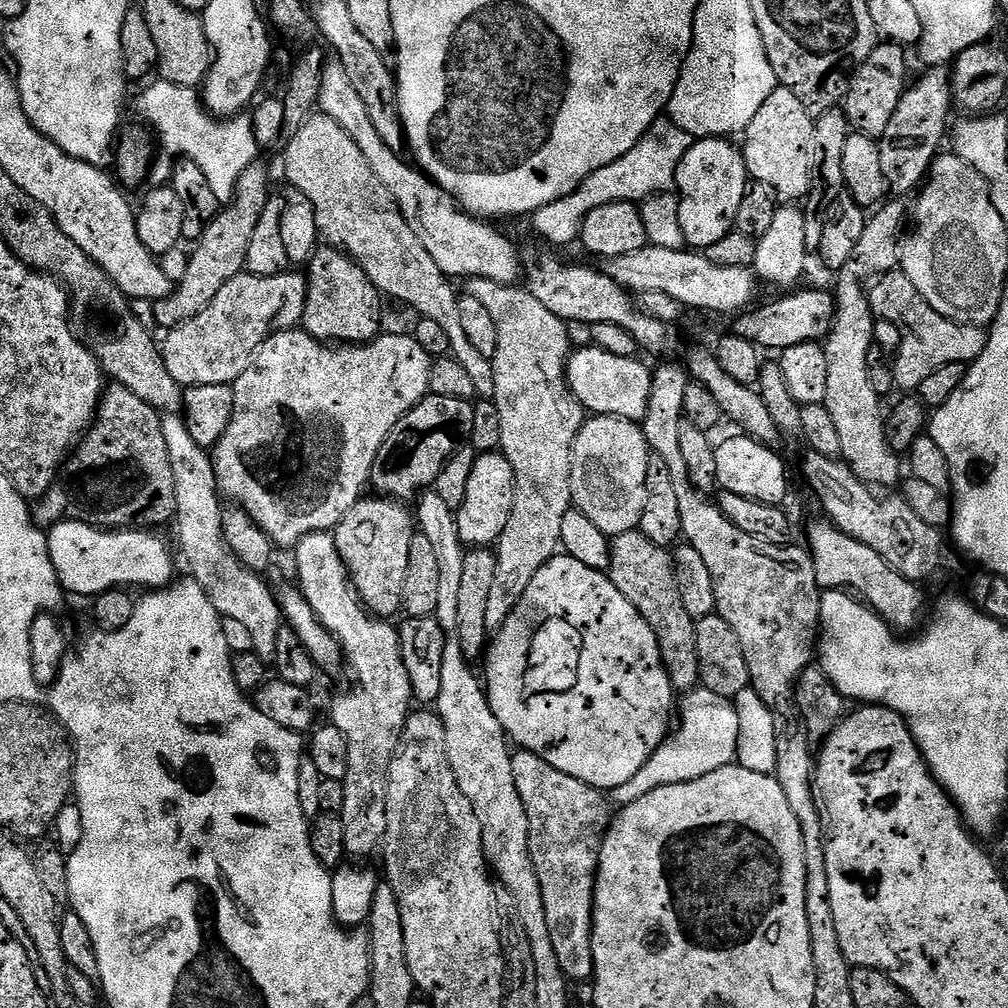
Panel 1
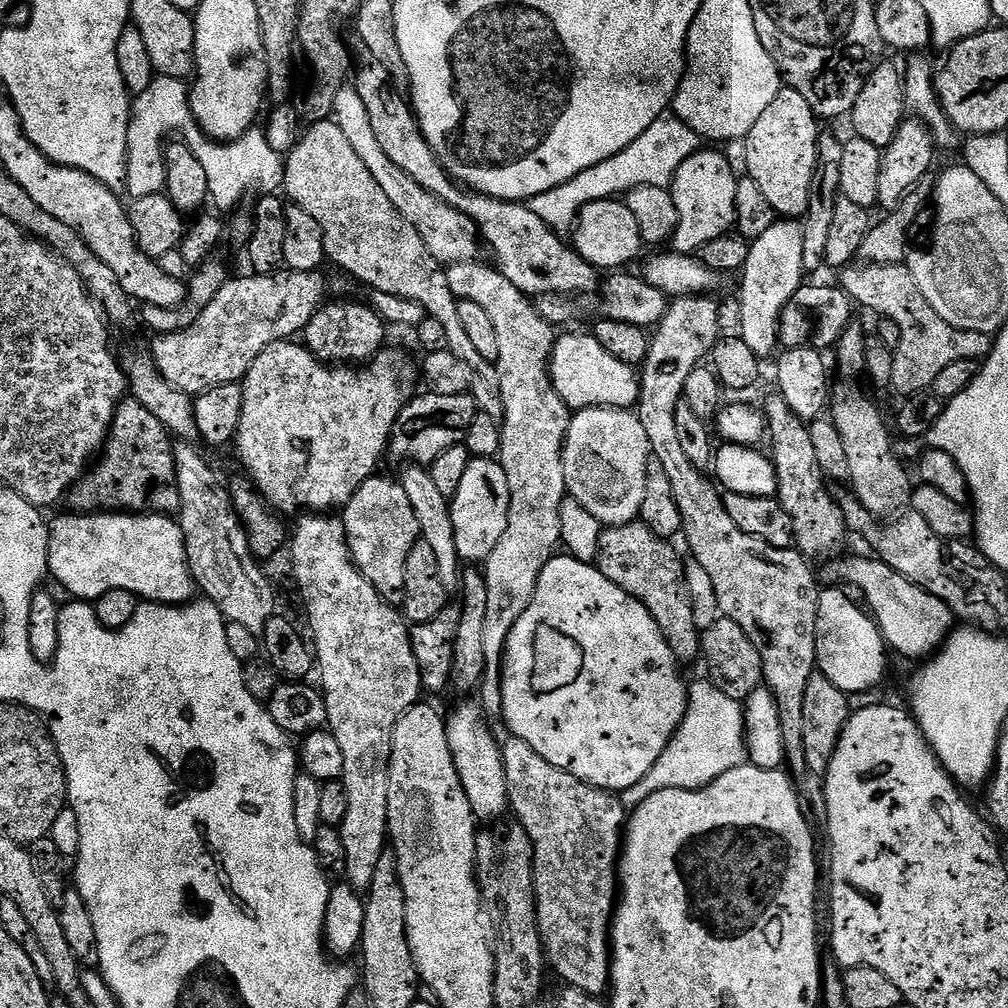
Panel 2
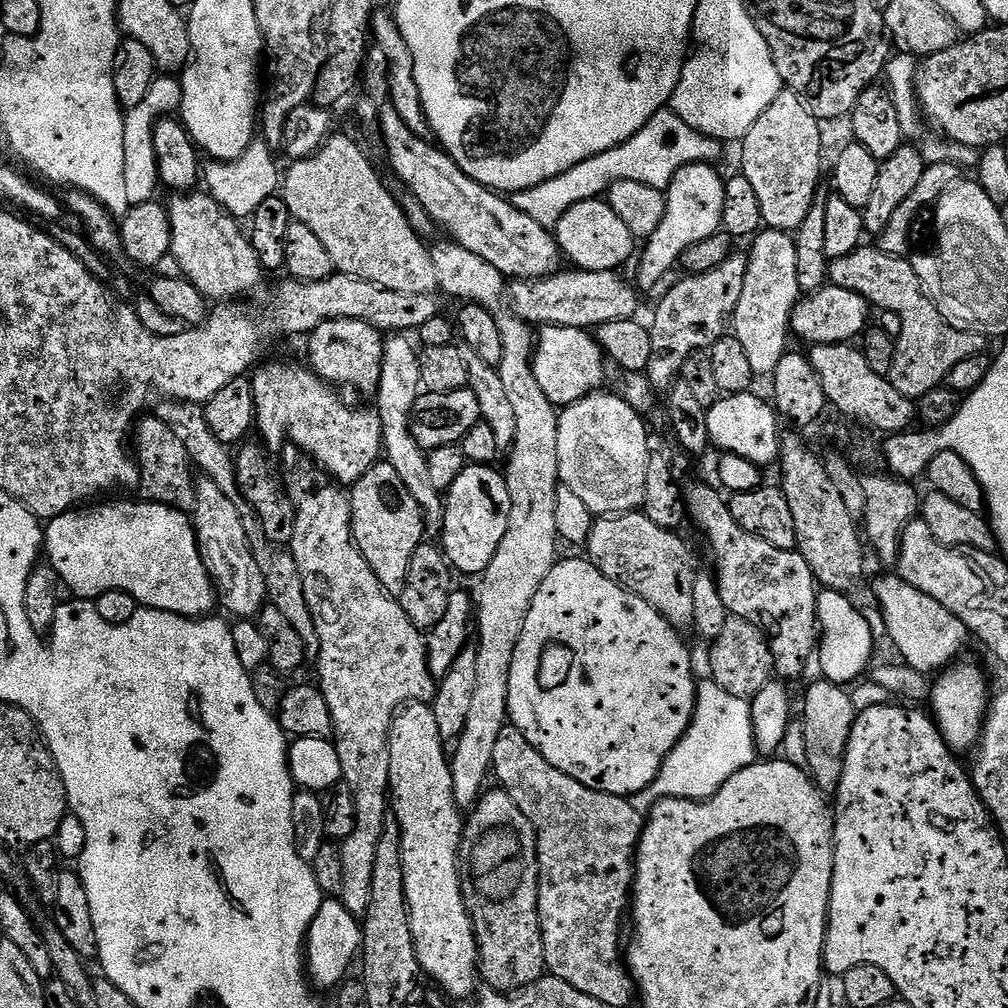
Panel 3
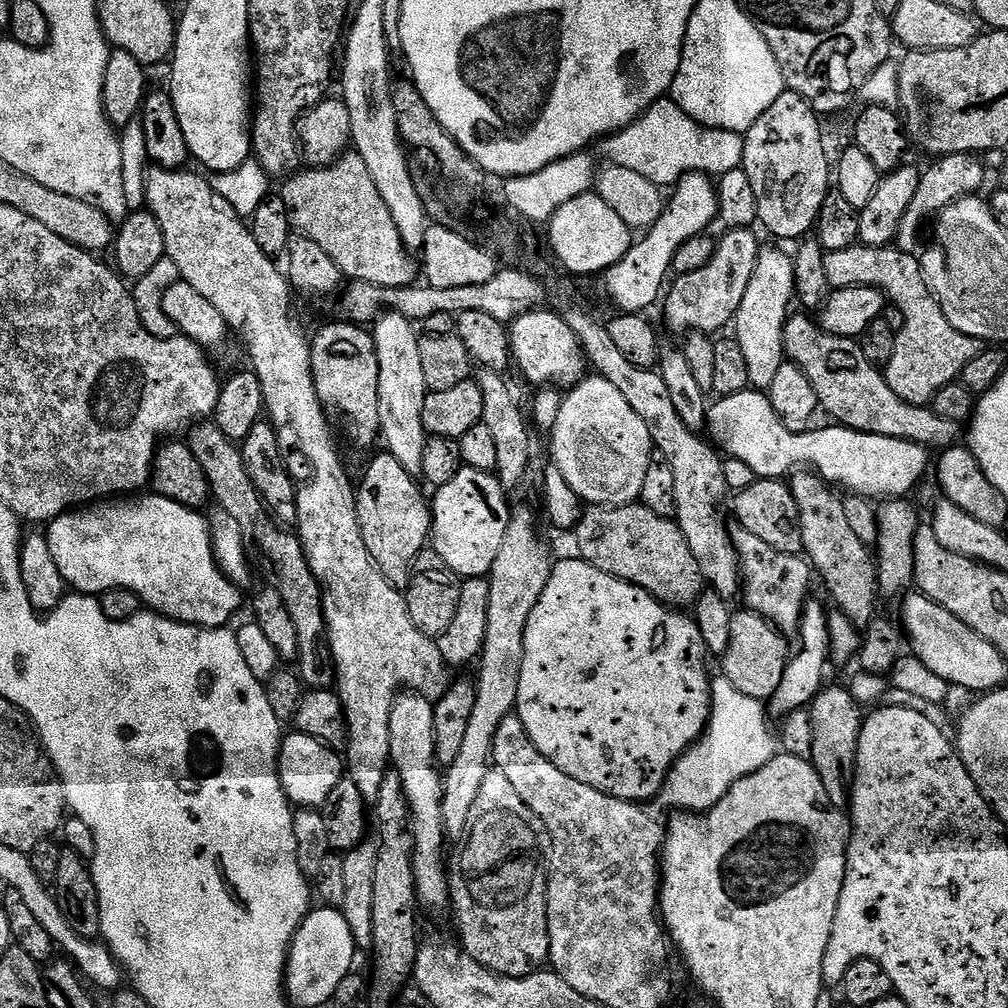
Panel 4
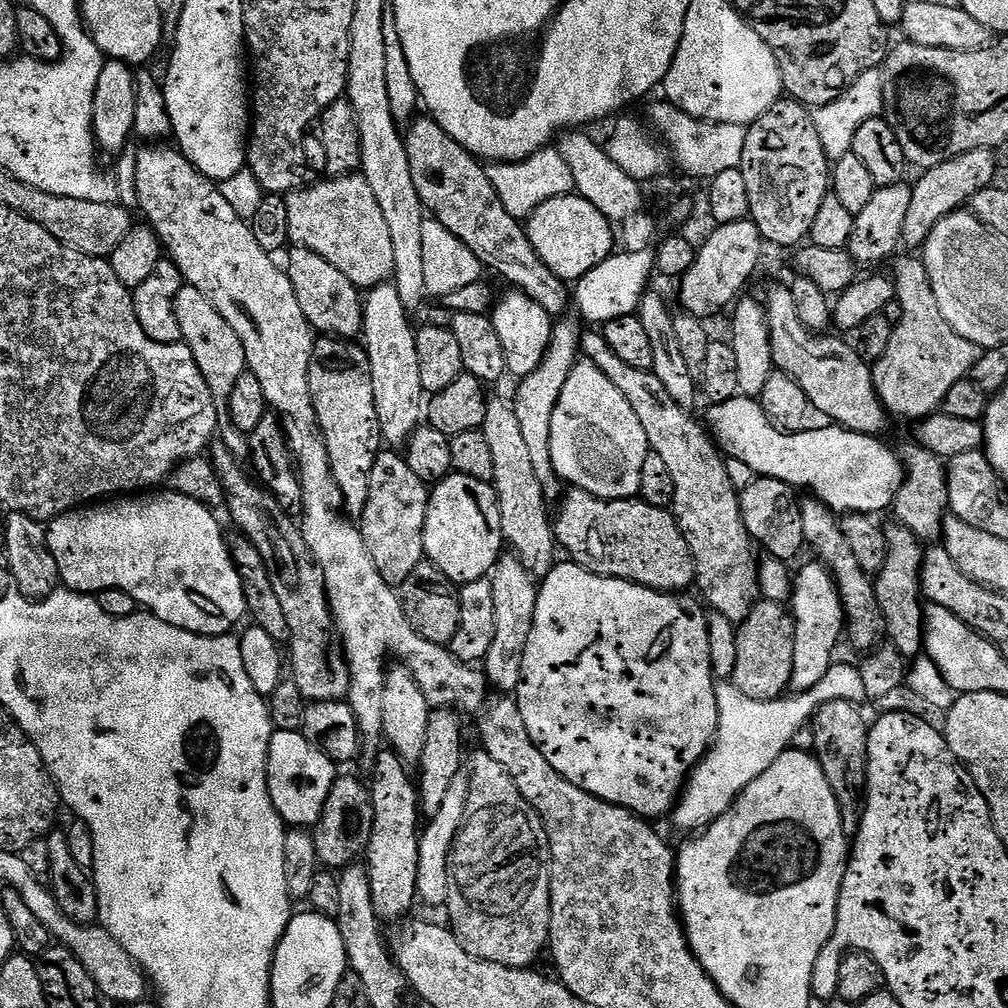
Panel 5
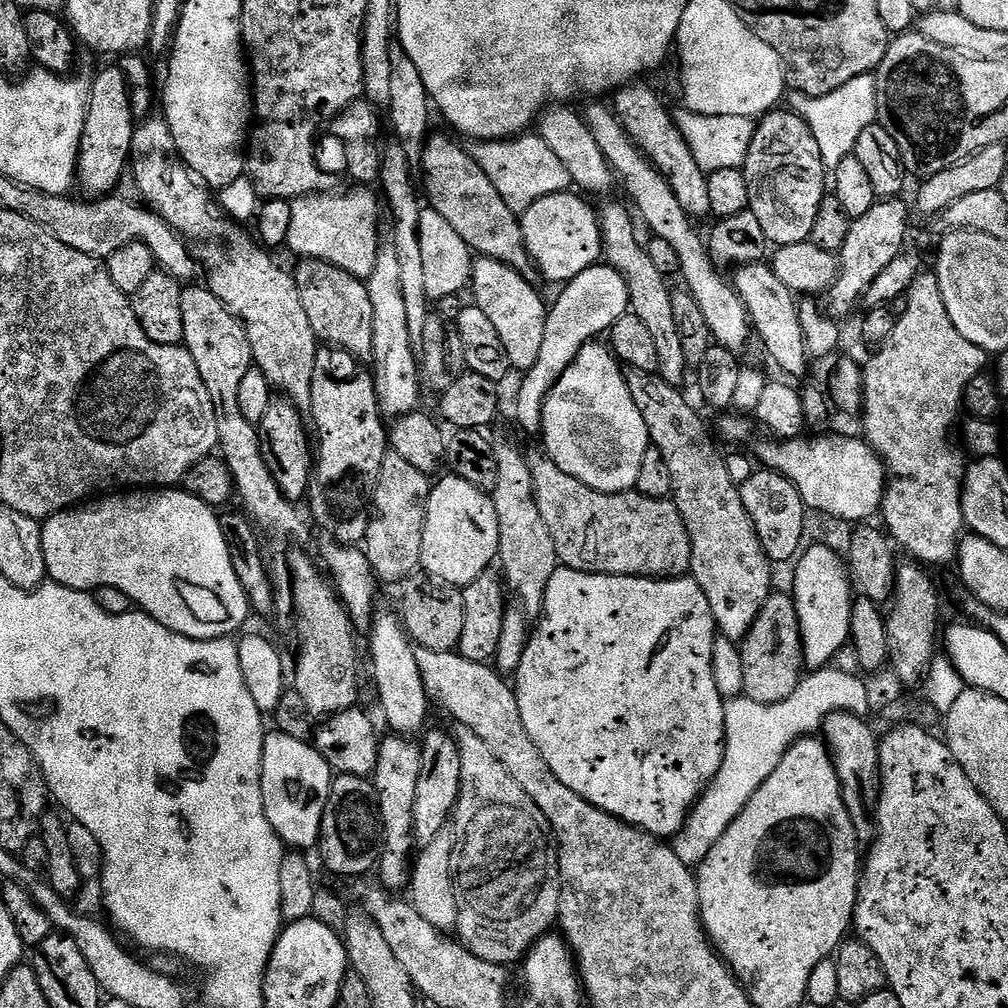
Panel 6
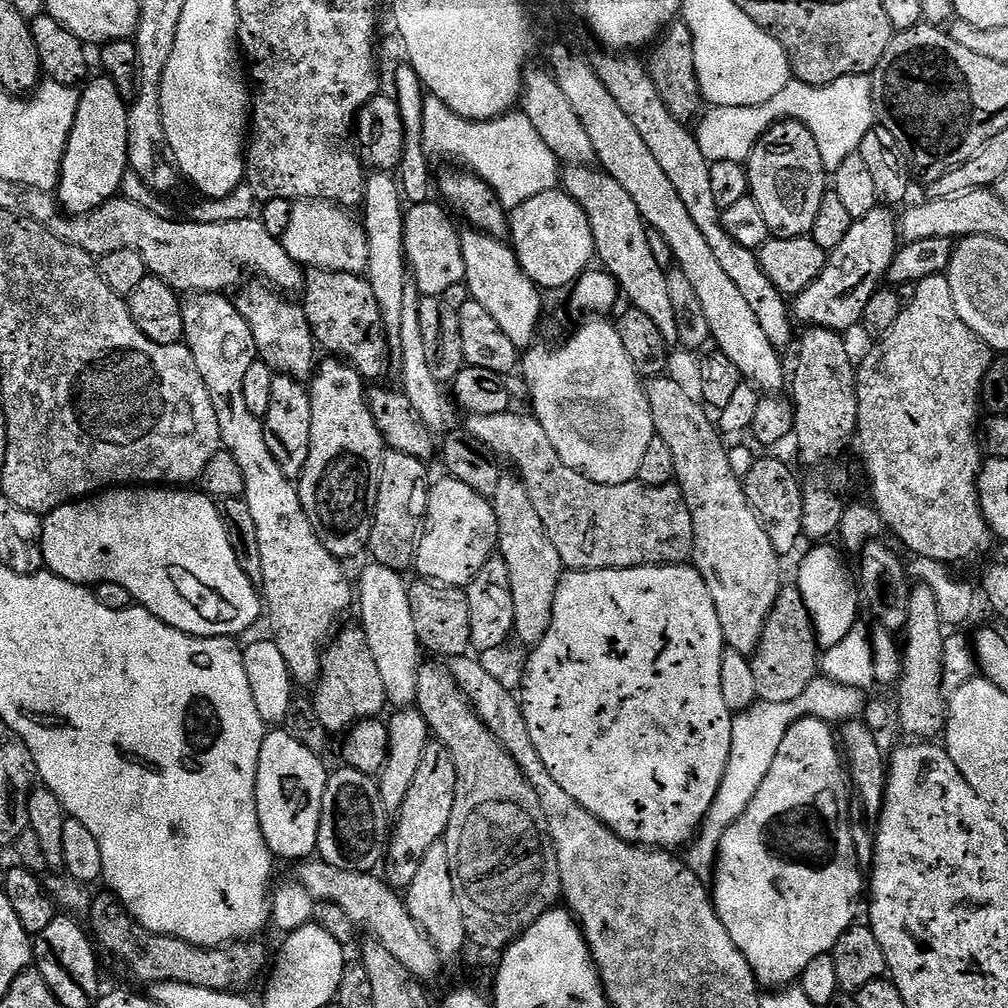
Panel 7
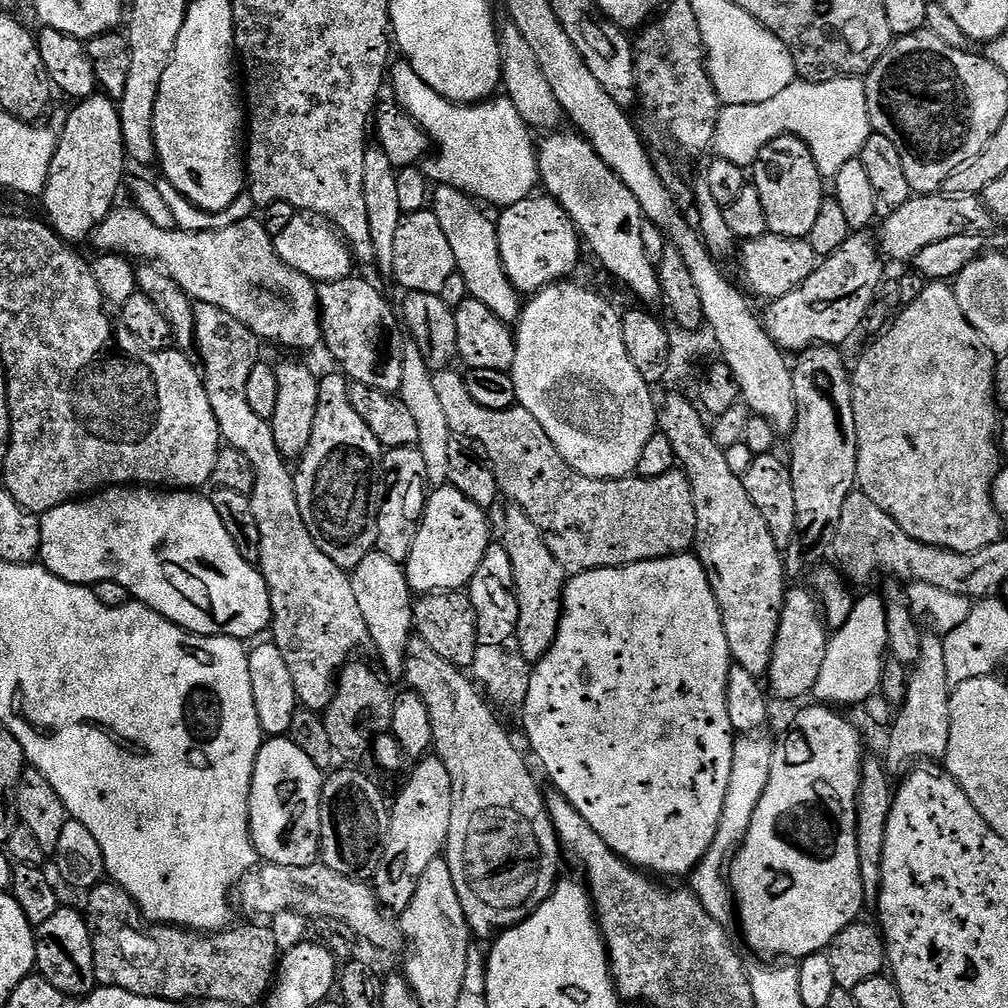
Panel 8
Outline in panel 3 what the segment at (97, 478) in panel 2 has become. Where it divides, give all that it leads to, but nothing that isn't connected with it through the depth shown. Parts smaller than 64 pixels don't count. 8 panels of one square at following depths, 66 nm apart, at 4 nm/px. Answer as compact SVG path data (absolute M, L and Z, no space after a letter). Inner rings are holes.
M155 414L145 415L134 428L134 452L140 466L138 492L144 495L141 497L154 504L165 504L180 512L191 513L196 505L196 480L192 476L194 465L174 430L170 430L170 426Z

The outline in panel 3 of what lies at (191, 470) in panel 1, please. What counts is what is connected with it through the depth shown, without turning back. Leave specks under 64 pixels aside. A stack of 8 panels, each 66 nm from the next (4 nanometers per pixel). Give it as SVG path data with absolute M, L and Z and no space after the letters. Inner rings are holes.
M200 478L196 480L196 505L192 508L190 519L196 530L202 562L212 580L212 587L216 589L219 607L224 607L232 618L259 617L269 603L266 578L262 570L258 570L258 562L254 562L238 506L234 506L234 502L230 502L230 498L214 486L214 482Z

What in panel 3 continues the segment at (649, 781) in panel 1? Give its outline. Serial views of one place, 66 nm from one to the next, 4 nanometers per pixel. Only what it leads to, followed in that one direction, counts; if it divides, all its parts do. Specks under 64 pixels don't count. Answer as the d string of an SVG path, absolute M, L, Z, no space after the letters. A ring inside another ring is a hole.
M704 678L696 686L696 713L692 716L691 726L674 750L670 750L666 762L662 762L658 778L630 799L634 810L645 814L666 798L708 800L731 776L738 774L738 770L749 768L757 760L751 703L726 694L722 686L710 678Z

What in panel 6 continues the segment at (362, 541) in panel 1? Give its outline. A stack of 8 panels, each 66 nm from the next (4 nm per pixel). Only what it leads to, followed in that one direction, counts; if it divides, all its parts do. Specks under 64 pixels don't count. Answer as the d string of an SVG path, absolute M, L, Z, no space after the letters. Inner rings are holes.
M385 455L376 479L376 489L372 492L368 529L362 545L373 573L383 583L385 580L388 584L399 585L420 568L424 506L428 503L429 491L429 473L414 470L414 466L410 466L410 462L405 462L400 456Z

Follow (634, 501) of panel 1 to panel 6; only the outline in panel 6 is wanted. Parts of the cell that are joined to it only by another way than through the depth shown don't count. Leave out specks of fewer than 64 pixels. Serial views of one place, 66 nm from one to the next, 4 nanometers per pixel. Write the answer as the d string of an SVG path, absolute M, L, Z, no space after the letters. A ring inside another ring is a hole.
M600 342L585 344L574 362L556 379L556 385L544 399L542 448L558 470L578 478L578 482L596 492L631 492L638 482L638 473L642 471L642 458L646 458L650 446L648 427L646 418L642 418L642 410L634 406L625 369L605 345L604 348Z

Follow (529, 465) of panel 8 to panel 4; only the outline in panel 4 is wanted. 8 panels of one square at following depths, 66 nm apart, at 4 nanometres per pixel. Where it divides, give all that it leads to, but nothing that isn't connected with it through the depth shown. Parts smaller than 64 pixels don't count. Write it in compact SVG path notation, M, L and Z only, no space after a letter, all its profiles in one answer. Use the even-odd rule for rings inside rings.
M623 504L620 508L589 507L574 529L575 536L576 544L580 547L579 555L587 564L593 564L598 570L614 578L646 590L661 604L667 604L670 608L691 609L700 593L705 591L704 575L698 570L694 554L690 554L690 542L686 542L686 534L682 534L675 519L654 514L654 510L650 510L645 504Z

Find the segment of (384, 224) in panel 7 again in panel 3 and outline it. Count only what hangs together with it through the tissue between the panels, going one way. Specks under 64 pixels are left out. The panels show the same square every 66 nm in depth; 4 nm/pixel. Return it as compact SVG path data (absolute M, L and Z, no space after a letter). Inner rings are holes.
M396 334L384 343L382 374L379 380L379 390L376 393L378 405L376 411L383 424L383 449L387 463L393 466L398 478L406 485L406 490L413 495L414 500L423 511L425 533L439 537L444 531L444 496L434 487L427 451L418 446L412 434L411 414L413 406L422 394L421 362L419 351L412 346L409 337Z

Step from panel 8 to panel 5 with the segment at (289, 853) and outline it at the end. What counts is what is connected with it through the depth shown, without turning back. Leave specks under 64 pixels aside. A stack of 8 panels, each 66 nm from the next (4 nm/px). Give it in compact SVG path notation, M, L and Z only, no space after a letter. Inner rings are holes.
M273 731L268 751L268 793L285 825L315 826L337 775L337 765L318 750L318 746L311 744L303 731Z

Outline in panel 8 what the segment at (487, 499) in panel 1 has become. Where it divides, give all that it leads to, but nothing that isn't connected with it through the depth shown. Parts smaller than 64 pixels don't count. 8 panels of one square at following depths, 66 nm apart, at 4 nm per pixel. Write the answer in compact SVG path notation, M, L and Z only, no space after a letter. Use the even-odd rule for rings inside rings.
M437 488L427 497L414 546L406 561L408 584L413 593L451 592L467 589L471 584L488 545L494 536L488 529L489 513L480 508L457 488Z

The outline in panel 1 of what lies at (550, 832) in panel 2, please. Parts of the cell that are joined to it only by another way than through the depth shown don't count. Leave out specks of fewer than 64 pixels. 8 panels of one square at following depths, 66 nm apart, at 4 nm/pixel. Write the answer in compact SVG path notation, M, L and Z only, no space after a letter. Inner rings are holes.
M516 750L511 753L514 768L514 781L525 806L529 819L530 858L533 859L538 883L542 890L542 901L546 910L546 921L550 928L551 943L558 957L562 974L569 981L591 981L594 954L592 953L592 911L596 894L596 868L600 865L600 848L604 835L612 823L613 813L608 812L610 800L599 788L592 788L586 782L578 782L578 778L570 778L570 774L562 774L562 770L554 770L550 762L538 758L538 754Z

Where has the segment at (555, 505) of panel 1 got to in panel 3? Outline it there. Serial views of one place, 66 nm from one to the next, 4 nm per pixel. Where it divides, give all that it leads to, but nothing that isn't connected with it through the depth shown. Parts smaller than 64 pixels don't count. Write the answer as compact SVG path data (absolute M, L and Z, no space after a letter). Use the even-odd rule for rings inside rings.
M447 242L448 244L440 244L437 248L431 249L432 261L434 262L434 274L438 274L438 282L440 283L439 291L445 297L453 296L454 299L460 300L459 302L467 302L470 304L480 304L484 308L489 308L490 311L496 313L496 321L498 322L498 330L502 333L502 362L498 369L500 377L502 378L502 386L506 389L506 398L510 398L510 403L514 409L514 442L512 443L508 456L508 468L504 472L504 481L508 484L510 490L510 522L506 530L506 538L502 538L502 546L498 546L498 554L494 554L494 562L490 562L490 566L484 571L480 584L480 600L478 596L478 603L474 608L474 628L478 633L480 632L480 644L475 645L476 653L478 654L478 675L476 681L476 688L474 690L474 699L470 706L470 715L466 718L466 726L462 730L459 740L455 741L453 751L450 756L450 763L452 765L452 777L454 778L454 798L456 804L461 810L471 810L476 807L482 793L485 791L484 778L489 776L490 769L492 768L492 759L494 758L494 746L498 742L498 738L502 734L502 730L509 723L508 718L508 699L510 698L510 672L511 666L514 662L514 650L518 646L518 638L522 638L522 626L526 622L526 614L530 614L530 606L534 602L534 594L538 594L538 586L542 586L542 582L546 582L546 574L550 574L550 570L558 563L558 555L556 556L556 544L558 545L558 537L556 535L556 527L554 526L554 506L556 505L556 495L558 490L562 487L560 483L560 471L558 470L558 422L560 421L558 415L557 405L550 402L550 398L546 398L546 394L542 394L542 386L538 386L538 382L534 378L534 370L532 369L532 353L534 351L534 328L528 321L518 318L516 313L512 311L511 307L506 306L506 278L498 270L494 270L494 266L490 266L490 262L486 262L486 258L478 258L478 254L470 254L470 250L466 250L461 244L455 242Z

